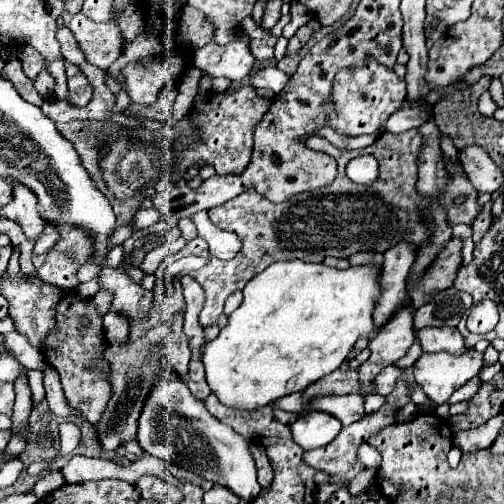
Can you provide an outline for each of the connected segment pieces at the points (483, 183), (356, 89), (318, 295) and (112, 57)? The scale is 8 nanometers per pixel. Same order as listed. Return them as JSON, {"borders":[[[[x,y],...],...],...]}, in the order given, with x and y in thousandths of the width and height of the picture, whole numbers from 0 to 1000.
{"borders":[[[[933,290],[913,302],[913,325],[921,329],[937,369],[952,385],[976,385],[996,369],[996,341],[992,333],[972,317],[960,294]]],[[[730,119],[718,135],[706,135],[702,143],[671,143],[663,163],[667,226],[655,230],[655,250],[667,262],[690,270],[742,266],[774,226],[790,222],[802,210],[806,190],[810,187],[802,159],[794,159],[778,139],[742,127],[742,119]]],[[[603,516],[536,524],[488,563],[480,603],[452,627],[452,643],[437,655],[437,667],[413,679],[405,694],[401,718],[417,774],[448,806],[504,813],[567,782],[599,778],[611,762],[663,738],[687,714],[710,671],[734,671],[742,663],[738,619],[762,579],[754,544],[758,524],[694,528],[687,536],[607,528]]],[[[151,28],[135,56],[143,60],[159,99],[167,103],[177,125],[214,137],[242,107],[246,71],[230,44],[190,48],[167,28]]]]}

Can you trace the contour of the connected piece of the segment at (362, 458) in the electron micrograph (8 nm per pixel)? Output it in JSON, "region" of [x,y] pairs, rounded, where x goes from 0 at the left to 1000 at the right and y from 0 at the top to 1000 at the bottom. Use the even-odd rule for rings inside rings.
{"region":[[[730,879],[718,881],[712,889],[712,915],[724,929],[750,931],[758,913],[756,899]]]}

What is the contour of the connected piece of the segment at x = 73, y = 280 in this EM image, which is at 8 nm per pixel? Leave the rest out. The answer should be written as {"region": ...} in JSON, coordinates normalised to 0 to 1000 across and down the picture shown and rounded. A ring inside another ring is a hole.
{"region":[[[119,500],[91,504],[91,520],[83,532],[75,532],[75,548],[87,560],[99,560],[107,567],[123,567],[123,571],[151,571],[155,567],[147,520],[131,504],[119,504]]]}

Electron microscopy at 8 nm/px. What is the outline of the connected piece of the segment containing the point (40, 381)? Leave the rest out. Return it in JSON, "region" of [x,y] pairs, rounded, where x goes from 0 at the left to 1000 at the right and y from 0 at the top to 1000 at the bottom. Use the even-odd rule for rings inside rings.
{"region":[[[60,734],[56,738],[56,758],[60,758],[60,774],[63,774],[63,798],[75,802],[79,794],[87,794],[87,742],[75,734]]]}

